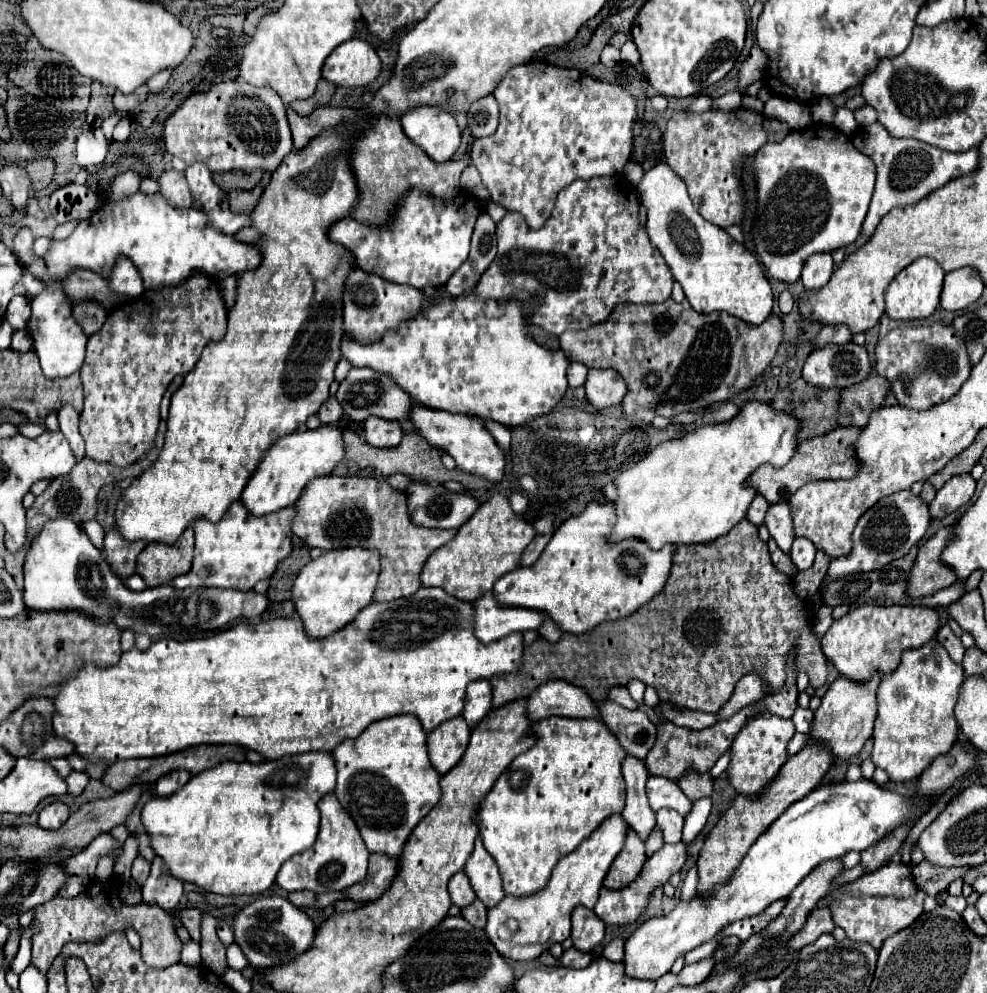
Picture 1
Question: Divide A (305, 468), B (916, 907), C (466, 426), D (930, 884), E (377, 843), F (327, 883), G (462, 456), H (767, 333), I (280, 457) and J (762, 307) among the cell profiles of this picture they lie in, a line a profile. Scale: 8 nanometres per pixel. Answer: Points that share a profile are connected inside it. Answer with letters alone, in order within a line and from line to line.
A I
B
C G
D
E
F
H
J

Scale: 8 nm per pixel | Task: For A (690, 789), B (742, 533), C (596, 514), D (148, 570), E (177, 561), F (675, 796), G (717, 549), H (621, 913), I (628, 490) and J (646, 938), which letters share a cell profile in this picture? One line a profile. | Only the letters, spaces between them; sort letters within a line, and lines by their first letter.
A
B G
C
D E
F
H
I
J

